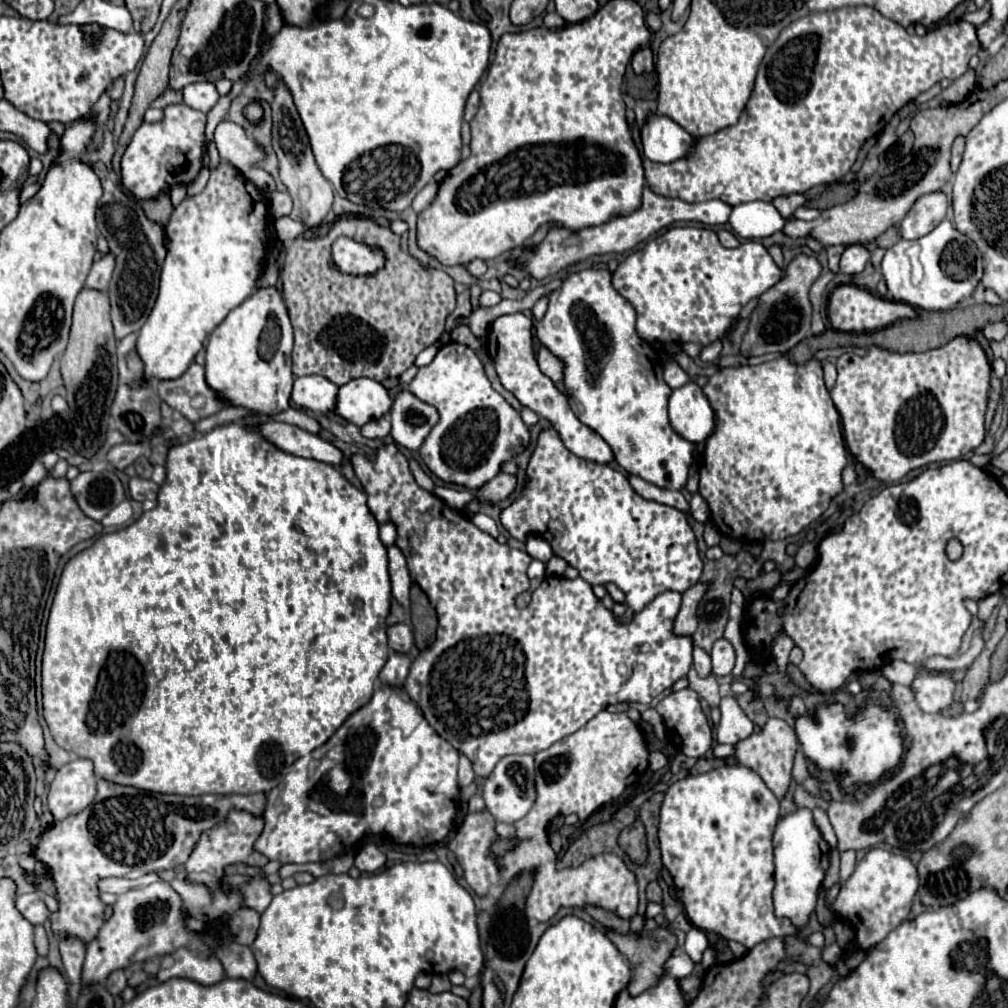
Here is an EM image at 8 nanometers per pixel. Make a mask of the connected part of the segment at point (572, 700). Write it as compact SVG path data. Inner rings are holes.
M393 443L391 445L383 445L377 451L375 461L365 459L363 455L353 455L351 463L353 463L353 469L355 469L359 481L363 483L363 489L365 489L367 499L369 499L367 505L369 505L371 513L375 515L375 519L379 523L393 521L397 525L397 547L403 551L403 555L407 559L407 567L409 567L411 579L427 593L427 597L429 597L429 601L435 607L437 617L439 617L437 637L435 637L433 645L427 647L425 651L421 651L417 655L417 659L413 661L409 677L405 681L405 691L409 693L411 701L415 701L419 705L419 709L423 711L427 723L431 723L431 727L443 739L447 739L457 751L461 751L473 763L473 771L475 771L477 777L487 777L493 771L493 767L497 765L497 761L501 757L505 757L505 755L511 755L511 753L535 755L535 753L551 747L553 743L557 743L563 737L567 737L567 735L575 733L577 729L581 729L591 717L595 717L599 711L603 711L611 703L621 703L621 701L627 701L627 703L633 703L633 701L637 701L637 703L651 703L653 697L657 697L665 689L673 687L675 681L683 679L689 673L689 669L693 665L693 661L691 661L691 649L693 649L691 637L677 637L677 635L673 635L673 621L675 621L675 615L677 615L677 611L681 607L681 593L665 591L665 593L657 595L639 613L635 613L629 623L621 623L621 619L611 609L607 609L603 605L603 601L593 593L593 587L583 577L565 579L565 577L559 577L559 575L549 575L531 593L531 603L525 609L519 609L515 605L515 597L519 593L527 591L530 587L530 580L527 579L527 567L531 563L531 555L527 551L519 551L519 549L513 549L509 545L497 543L493 537L489 537L487 533L477 529L471 523L471 519L467 519L463 513L451 509L439 497L435 497L435 495L427 493L425 489L421 489L415 483L415 479L413 479L413 473L409 469L409 461L397 449L397 445L393 445Z

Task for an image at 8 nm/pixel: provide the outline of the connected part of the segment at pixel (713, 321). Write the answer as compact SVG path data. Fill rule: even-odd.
M673 227L651 239L641 251L631 253L613 273L613 289L637 311L637 335L645 341L701 343L703 347L723 337L741 309L781 279L781 269L759 241L745 241L737 249L725 249L715 231L703 227Z

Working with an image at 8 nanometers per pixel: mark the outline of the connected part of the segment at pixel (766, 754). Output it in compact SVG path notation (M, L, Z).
M769 719L759 733L751 733L747 739L735 743L733 757L737 759L739 765L753 769L765 781L765 785L775 793L777 799L783 799L793 781L791 769L793 769L797 747L799 743L797 743L795 731L783 719Z

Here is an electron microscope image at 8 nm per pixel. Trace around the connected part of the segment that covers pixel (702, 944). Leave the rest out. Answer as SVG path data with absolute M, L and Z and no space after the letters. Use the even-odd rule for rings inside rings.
M691 927L691 931L687 933L687 939L685 939L685 953L695 961L695 963L701 963L701 955L703 951L707 949L707 937L701 929L697 927Z

